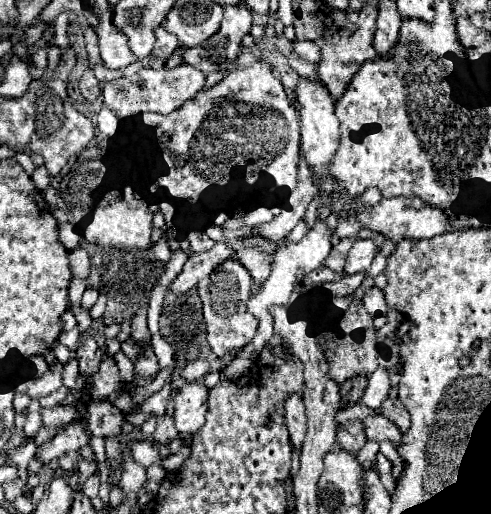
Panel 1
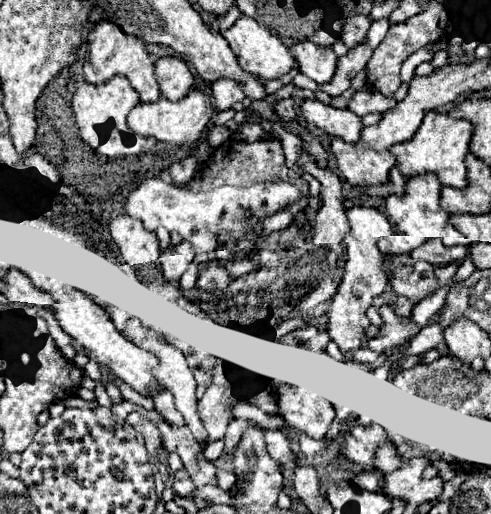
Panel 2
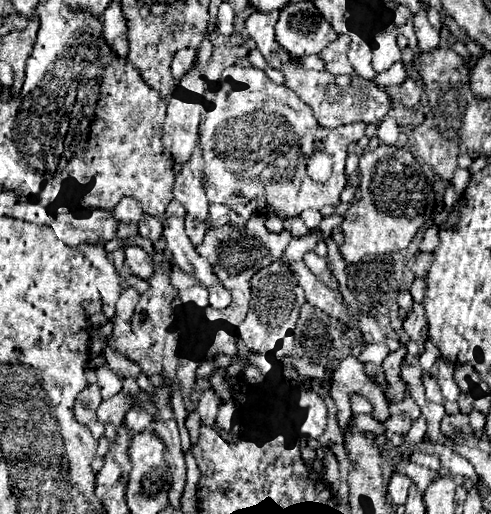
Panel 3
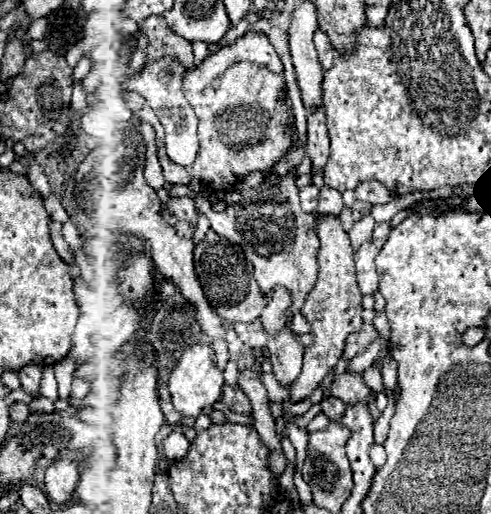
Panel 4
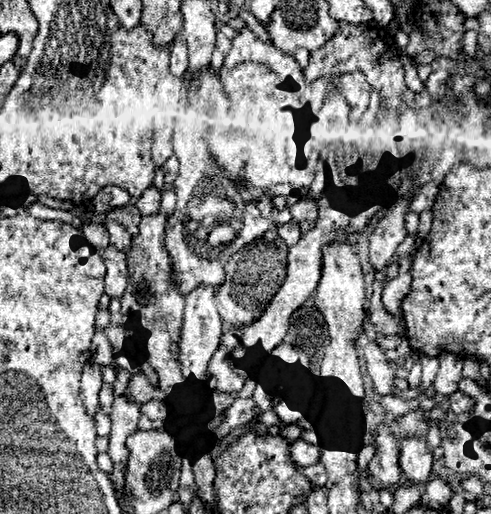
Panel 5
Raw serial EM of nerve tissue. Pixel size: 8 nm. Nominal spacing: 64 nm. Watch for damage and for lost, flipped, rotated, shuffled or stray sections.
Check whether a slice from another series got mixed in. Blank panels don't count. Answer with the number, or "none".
2

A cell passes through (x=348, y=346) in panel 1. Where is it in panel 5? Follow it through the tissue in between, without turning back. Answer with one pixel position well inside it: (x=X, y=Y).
(x=151, y=311)

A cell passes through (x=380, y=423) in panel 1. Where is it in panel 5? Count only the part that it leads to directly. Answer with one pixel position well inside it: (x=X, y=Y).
(x=136, y=390)

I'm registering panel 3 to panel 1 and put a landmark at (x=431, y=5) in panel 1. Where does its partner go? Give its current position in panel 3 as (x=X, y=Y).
(x=67, y=14)

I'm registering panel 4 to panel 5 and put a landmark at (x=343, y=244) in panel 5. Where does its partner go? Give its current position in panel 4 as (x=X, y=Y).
(x=136, y=237)

